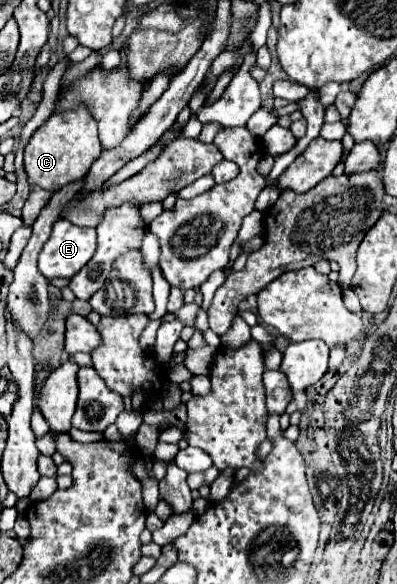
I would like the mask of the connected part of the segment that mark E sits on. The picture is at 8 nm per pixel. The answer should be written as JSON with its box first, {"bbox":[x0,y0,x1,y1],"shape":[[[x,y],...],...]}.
{"bbox":[39,219,97,279],"shape":[[[59,219],[53,225],[51,237],[39,253],[39,271],[47,279],[71,279],[93,257],[97,233],[89,227],[77,227],[71,221]]]}

